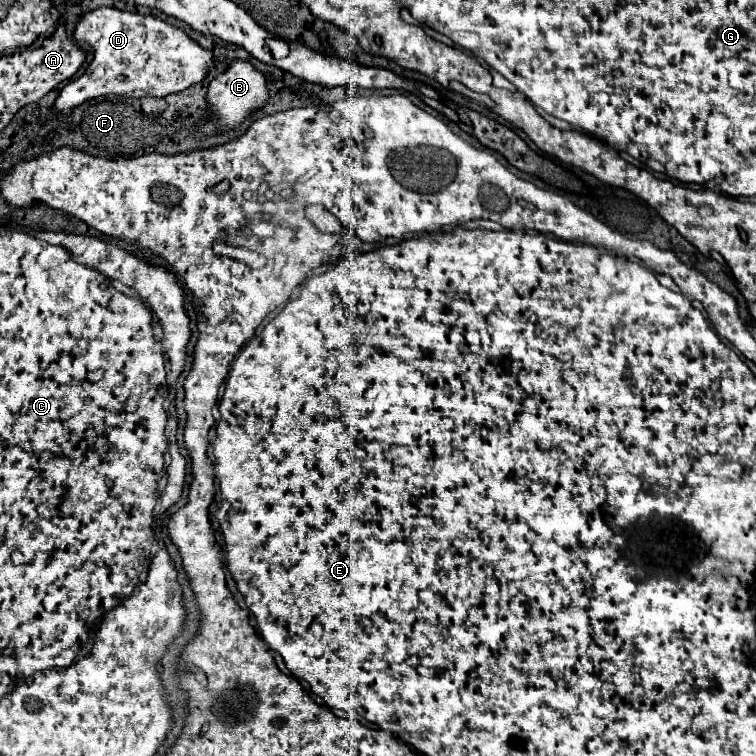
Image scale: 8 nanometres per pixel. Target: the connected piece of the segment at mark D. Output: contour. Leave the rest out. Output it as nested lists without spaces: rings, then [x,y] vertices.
[[[116,8],[92,10],[78,22],[74,38],[78,42],[88,42],[94,48],[94,60],[86,68],[84,76],[62,88],[54,104],[54,110],[62,114],[72,112],[72,108],[90,98],[108,94],[164,98],[202,82],[212,66],[212,52],[204,50],[182,28],[172,26],[156,16],[142,16],[138,12]]]

